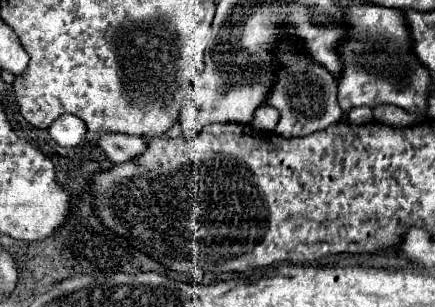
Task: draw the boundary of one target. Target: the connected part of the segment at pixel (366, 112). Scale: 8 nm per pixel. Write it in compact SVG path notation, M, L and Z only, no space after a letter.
M354 107L348 111L348 119L350 123L368 123L372 121L372 109L370 107Z

